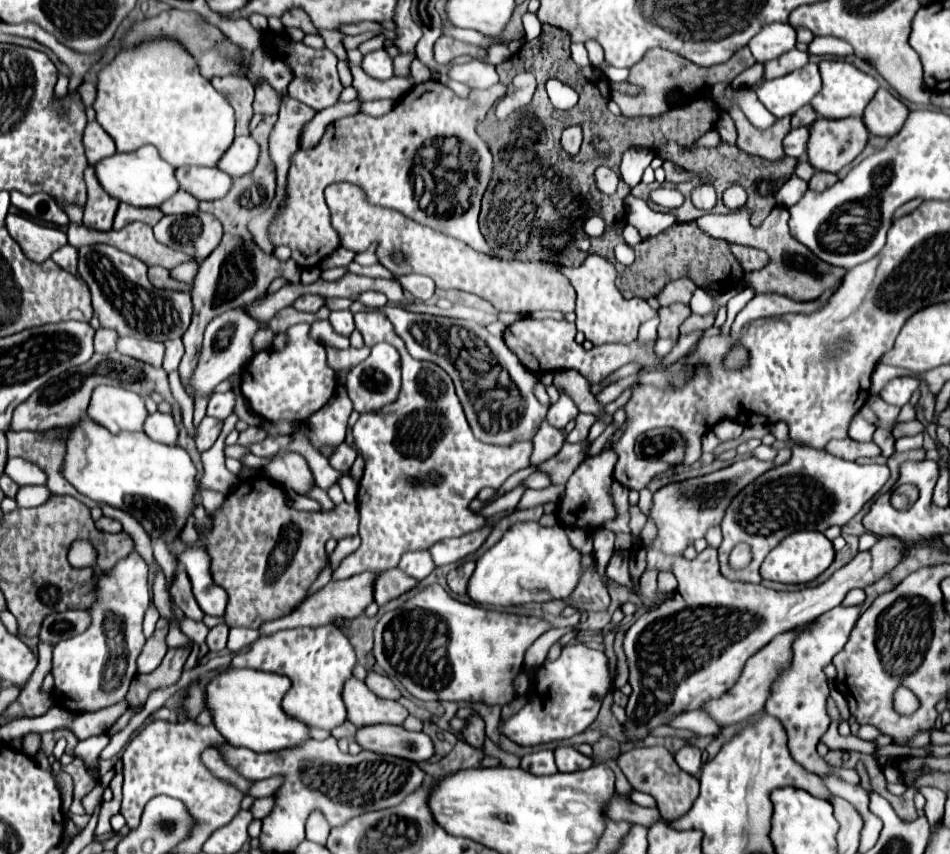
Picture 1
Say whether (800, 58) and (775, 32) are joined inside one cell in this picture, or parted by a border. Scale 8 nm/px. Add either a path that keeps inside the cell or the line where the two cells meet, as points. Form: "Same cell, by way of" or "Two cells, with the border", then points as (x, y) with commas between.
Two cells, with the border (764, 64), (796, 48)

